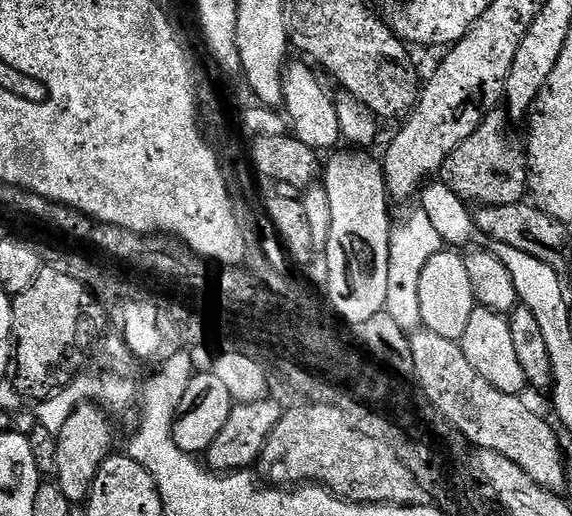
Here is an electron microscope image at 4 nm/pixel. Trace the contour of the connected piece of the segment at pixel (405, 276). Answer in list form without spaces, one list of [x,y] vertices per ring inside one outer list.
[[[420,208],[395,225],[390,232],[390,251],[388,252],[388,294],[384,313],[392,316],[400,328],[413,332],[422,326],[420,316],[420,276],[424,273],[424,264],[439,254],[444,244],[437,234],[435,226],[428,221],[428,212]]]

